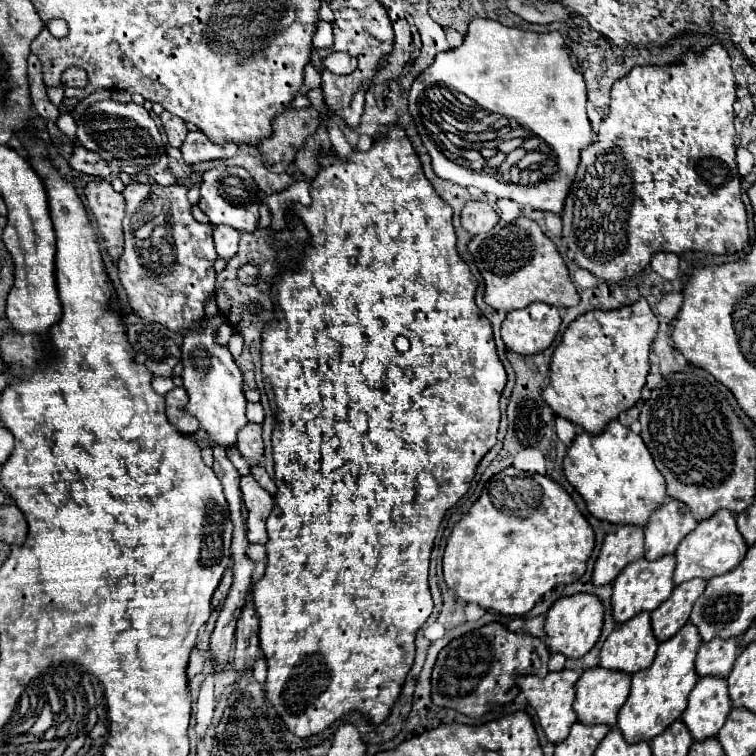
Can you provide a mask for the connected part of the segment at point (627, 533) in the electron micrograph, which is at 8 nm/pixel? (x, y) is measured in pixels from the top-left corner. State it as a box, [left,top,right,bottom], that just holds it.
[593,525,643,585]

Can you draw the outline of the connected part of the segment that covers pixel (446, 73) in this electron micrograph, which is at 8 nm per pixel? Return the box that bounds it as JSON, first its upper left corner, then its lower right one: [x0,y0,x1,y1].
[423,19,591,213]

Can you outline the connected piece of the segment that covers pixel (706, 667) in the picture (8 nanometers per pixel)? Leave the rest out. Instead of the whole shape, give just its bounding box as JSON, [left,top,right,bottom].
[695,637,737,677]

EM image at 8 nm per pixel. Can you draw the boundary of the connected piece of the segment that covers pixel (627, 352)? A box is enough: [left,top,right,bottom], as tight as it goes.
[543,297,659,433]

